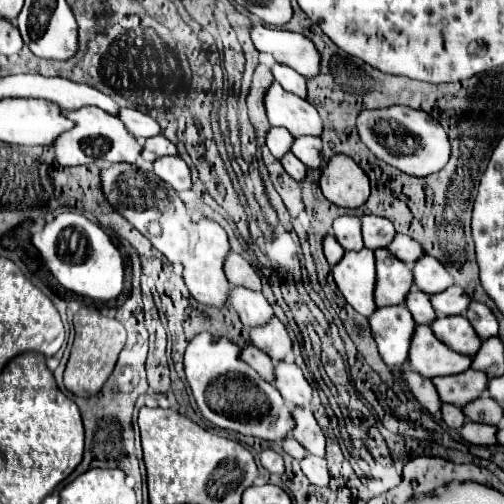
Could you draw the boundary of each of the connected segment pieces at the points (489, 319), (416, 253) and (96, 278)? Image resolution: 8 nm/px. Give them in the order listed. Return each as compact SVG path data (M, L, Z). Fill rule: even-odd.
M471 301L465 317L469 319L469 323L473 325L475 333L481 339L489 339L489 337L497 335L497 319L495 319L495 315L483 303Z
M397 233L395 235L395 239L393 239L393 243L387 247L397 259L401 259L403 263L415 263L421 255L423 255L423 247L415 241L415 239L411 239L411 237L403 237L401 233Z
M69 211L53 217L41 233L33 235L33 245L41 253L53 277L69 291L97 299L111 301L123 289L123 259L119 249L111 243L109 235L83 213Z

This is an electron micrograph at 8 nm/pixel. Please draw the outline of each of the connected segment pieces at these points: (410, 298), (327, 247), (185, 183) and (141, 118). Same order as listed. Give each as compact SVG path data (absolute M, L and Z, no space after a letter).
M413 287L405 299L405 305L409 307L415 323L423 323L423 325L431 325L435 321L435 311L429 303L429 295L419 291L417 287Z
M325 235L325 239L323 239L323 253L325 253L329 265L335 265L343 257L345 251L343 251L343 247L337 243L337 239L333 235Z
M163 155L153 161L153 171L159 179L169 183L175 191L185 191L191 187L191 175L187 163L177 155Z
M129 107L119 109L119 119L135 139L147 139L159 133L157 121L137 109L129 109Z

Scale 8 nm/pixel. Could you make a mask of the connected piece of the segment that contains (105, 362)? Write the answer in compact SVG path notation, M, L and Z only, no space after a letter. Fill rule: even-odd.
M81 307L75 317L75 341L71 347L71 357L65 367L65 387L77 397L93 397L103 383L109 379L115 361L125 345L125 329L123 325L107 315L101 315L97 309Z

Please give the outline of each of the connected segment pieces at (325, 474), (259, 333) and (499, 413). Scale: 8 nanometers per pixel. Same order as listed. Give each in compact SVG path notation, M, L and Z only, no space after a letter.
M307 453L301 459L301 469L313 485L323 487L323 485L329 483L329 471L327 471L327 463L325 463L323 457L315 457L315 455Z
M275 317L271 323L263 327L249 327L249 337L255 347L265 351L273 361L281 361L291 351L291 339L283 327L283 323Z
M481 395L479 399L467 403L467 407L461 407L461 411L469 421L477 423L499 425L503 421L503 407L495 403L489 395Z

